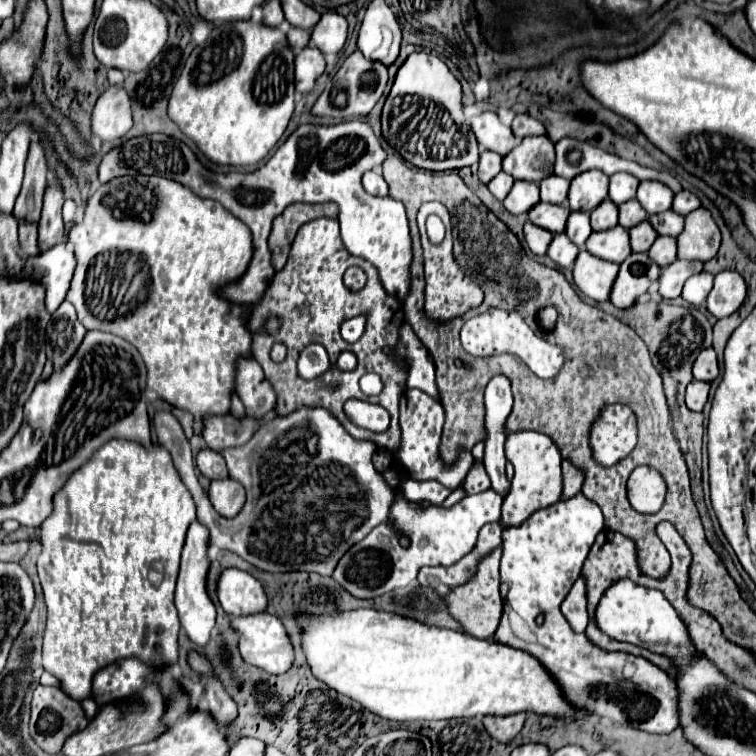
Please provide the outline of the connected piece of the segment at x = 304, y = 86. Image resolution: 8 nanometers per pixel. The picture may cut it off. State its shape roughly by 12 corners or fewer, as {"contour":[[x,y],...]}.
{"contour":[[323,53],[295,55],[295,91],[309,93],[325,71]]}

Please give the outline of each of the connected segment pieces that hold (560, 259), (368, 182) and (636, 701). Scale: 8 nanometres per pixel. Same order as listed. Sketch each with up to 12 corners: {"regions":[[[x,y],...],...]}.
{"regions":[[[565,233],[553,235],[547,255],[573,267],[579,249]],[[379,169],[363,175],[369,195],[387,195],[387,183]],[[583,493],[503,529],[495,639],[589,715],[679,727],[675,679],[559,609],[603,525]]]}

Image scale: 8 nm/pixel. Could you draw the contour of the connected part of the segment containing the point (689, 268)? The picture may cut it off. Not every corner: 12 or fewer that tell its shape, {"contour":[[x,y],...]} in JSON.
{"contour":[[673,261],[659,275],[659,295],[679,297],[701,261]]}

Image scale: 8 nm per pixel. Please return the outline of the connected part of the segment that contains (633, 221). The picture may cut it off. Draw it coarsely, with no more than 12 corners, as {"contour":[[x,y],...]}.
{"contour":[[635,199],[619,205],[619,225],[631,229],[647,213]]}

